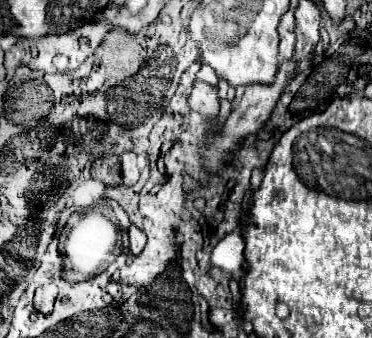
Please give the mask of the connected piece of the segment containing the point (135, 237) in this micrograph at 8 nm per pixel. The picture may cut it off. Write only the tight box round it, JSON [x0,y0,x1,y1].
[129,224,147,256]

